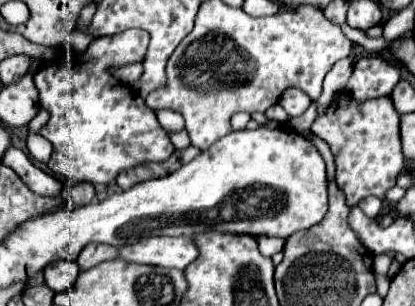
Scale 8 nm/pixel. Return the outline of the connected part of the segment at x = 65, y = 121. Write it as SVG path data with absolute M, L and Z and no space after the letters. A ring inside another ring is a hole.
M127 29L115 35L97 37L85 53L79 55L75 69L39 69L33 81L39 89L39 99L45 109L49 109L51 119L41 127L41 135L51 141L53 153L49 159L49 169L55 175L63 175L75 183L111 183L121 171L127 171L139 163L147 161L165 161L171 151L175 151L165 129L159 125L155 111L147 107L141 97L135 97L133 91L109 75L109 67L143 61L149 45L149 35L143 29Z

